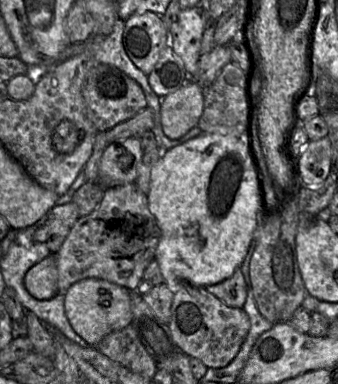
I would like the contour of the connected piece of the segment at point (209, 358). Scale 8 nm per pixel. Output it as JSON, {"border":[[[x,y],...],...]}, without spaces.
{"border":[[[189,285],[174,293],[168,327],[174,342],[183,353],[200,360],[208,368],[221,368],[228,365],[238,354],[249,332],[250,320],[244,309],[229,307],[204,287]]]}

